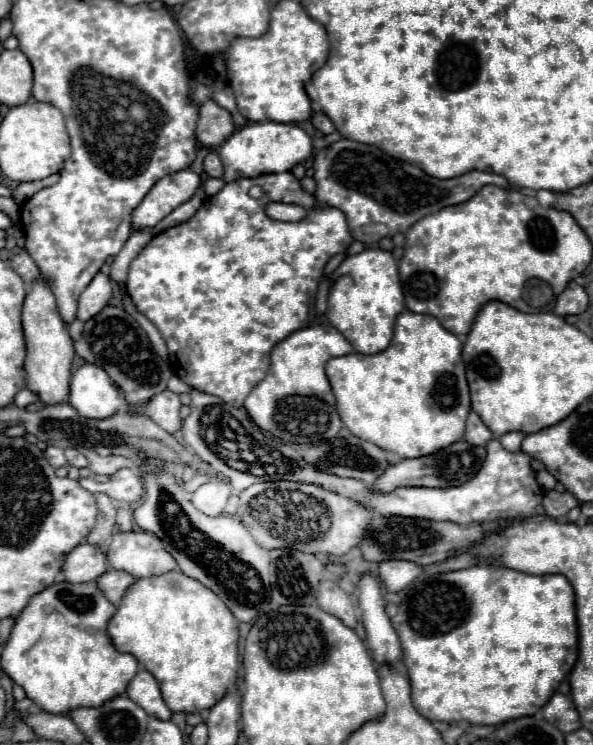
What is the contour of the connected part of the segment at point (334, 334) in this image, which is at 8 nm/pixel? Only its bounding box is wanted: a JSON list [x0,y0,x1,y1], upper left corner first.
[244,324,352,444]

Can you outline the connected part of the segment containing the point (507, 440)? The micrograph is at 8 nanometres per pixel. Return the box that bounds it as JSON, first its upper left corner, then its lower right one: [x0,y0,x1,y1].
[500,432,524,452]

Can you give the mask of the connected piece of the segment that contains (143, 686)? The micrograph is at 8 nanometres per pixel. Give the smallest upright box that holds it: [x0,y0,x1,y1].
[126,670,172,720]

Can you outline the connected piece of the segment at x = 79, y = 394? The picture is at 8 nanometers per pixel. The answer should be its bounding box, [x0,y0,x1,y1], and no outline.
[68,364,124,420]

